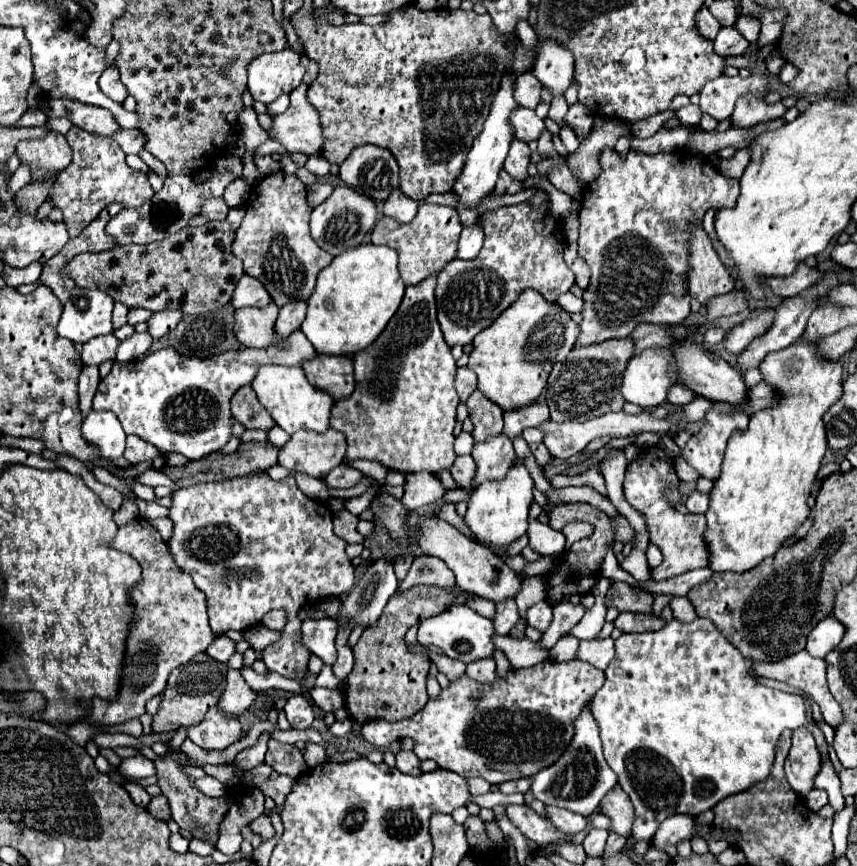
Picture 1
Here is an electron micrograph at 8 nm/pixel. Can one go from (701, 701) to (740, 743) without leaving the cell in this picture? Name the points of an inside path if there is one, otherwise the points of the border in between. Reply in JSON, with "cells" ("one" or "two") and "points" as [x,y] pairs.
{"cells":"one","points":[[722,720]]}

